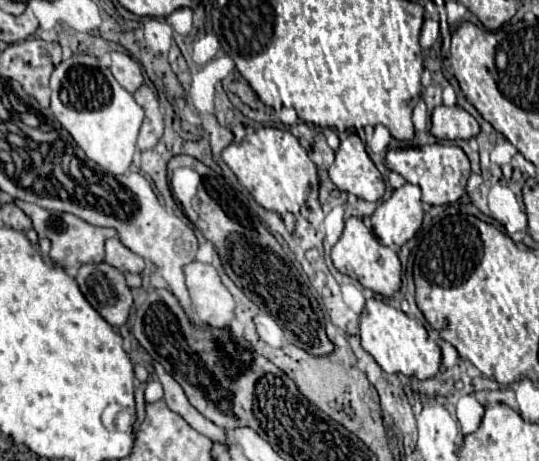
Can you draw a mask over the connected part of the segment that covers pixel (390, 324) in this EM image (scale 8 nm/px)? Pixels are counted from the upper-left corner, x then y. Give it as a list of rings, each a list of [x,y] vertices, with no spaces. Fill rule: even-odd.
[[[369,299],[361,313],[361,347],[377,361],[385,373],[403,373],[407,377],[431,379],[441,369],[441,347],[429,339],[427,329],[407,317],[403,311],[379,299]]]

